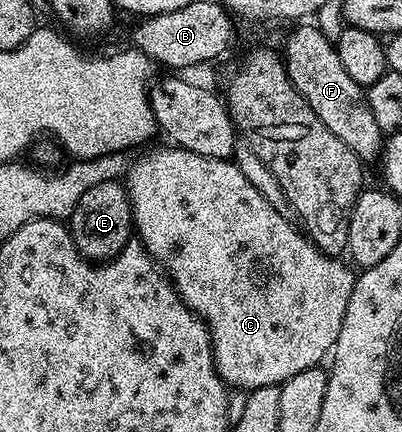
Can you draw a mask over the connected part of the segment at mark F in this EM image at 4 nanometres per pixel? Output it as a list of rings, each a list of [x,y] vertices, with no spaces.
[[[312,24],[297,25],[300,27],[284,42],[282,57],[288,78],[299,94],[304,97],[306,104],[314,108],[318,120],[322,120],[322,124],[326,124],[326,128],[330,128],[330,132],[334,132],[334,136],[338,136],[338,140],[346,144],[346,148],[353,150],[360,157],[361,163],[375,163],[382,149],[382,131],[378,128],[378,120],[374,120],[374,112],[370,112],[365,87],[354,84],[354,79],[346,73],[342,60],[338,60],[335,41],[331,37],[328,39],[318,27],[308,25]]]

